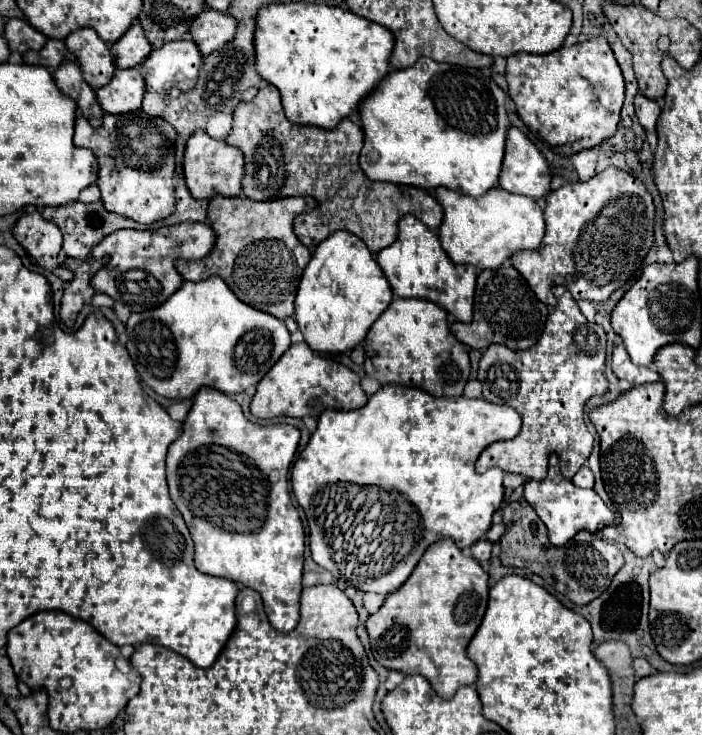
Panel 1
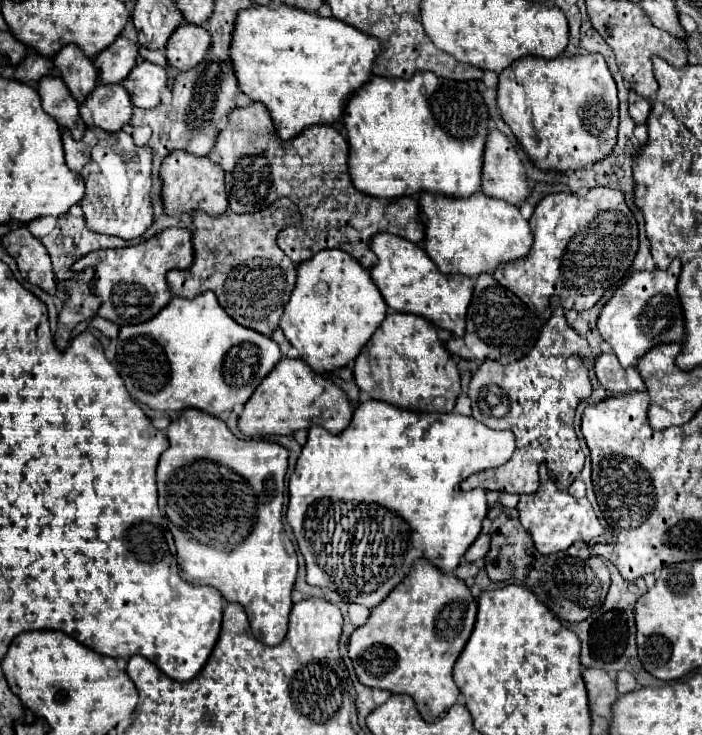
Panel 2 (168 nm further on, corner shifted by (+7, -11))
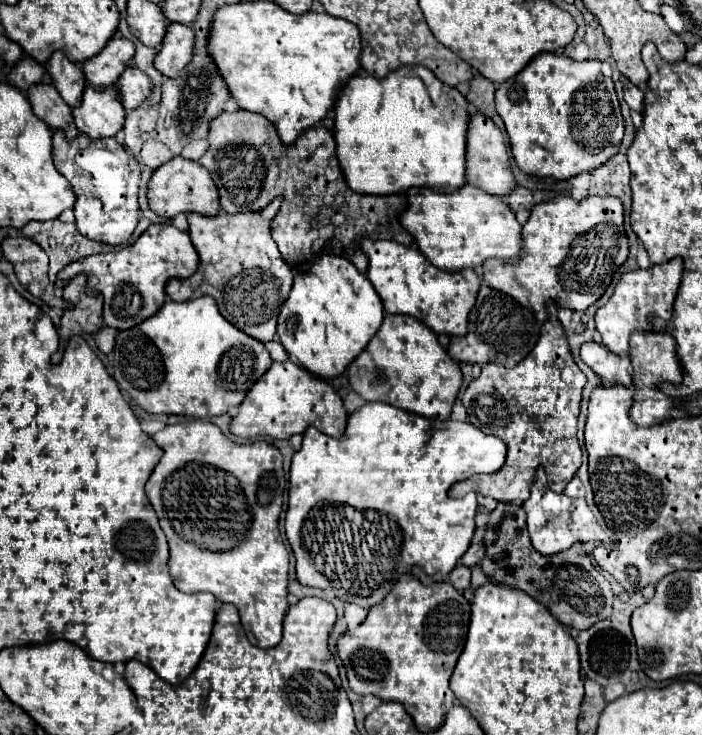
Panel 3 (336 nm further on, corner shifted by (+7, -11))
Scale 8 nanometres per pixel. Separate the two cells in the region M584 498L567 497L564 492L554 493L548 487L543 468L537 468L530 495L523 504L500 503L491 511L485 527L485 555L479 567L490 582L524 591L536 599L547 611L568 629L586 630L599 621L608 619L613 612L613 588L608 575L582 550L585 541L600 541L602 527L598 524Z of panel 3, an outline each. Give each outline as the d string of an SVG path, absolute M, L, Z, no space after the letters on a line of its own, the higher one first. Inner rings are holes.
M537 468L530 495L523 503L527 515L527 530L534 549L541 555L552 556L569 549L576 542L600 541L602 527L598 524L584 498L567 497L564 492L554 493L548 487L543 468Z
M500 503L491 511L485 527L485 555L479 567L487 575L490 582L502 584L513 589L524 591L536 599L547 611L568 629L586 630L599 621L608 619L613 612L613 588L608 575L595 564L593 558L582 550L582 542L572 544L569 549L552 556L541 555L534 549L527 530L527 515L523 504Z

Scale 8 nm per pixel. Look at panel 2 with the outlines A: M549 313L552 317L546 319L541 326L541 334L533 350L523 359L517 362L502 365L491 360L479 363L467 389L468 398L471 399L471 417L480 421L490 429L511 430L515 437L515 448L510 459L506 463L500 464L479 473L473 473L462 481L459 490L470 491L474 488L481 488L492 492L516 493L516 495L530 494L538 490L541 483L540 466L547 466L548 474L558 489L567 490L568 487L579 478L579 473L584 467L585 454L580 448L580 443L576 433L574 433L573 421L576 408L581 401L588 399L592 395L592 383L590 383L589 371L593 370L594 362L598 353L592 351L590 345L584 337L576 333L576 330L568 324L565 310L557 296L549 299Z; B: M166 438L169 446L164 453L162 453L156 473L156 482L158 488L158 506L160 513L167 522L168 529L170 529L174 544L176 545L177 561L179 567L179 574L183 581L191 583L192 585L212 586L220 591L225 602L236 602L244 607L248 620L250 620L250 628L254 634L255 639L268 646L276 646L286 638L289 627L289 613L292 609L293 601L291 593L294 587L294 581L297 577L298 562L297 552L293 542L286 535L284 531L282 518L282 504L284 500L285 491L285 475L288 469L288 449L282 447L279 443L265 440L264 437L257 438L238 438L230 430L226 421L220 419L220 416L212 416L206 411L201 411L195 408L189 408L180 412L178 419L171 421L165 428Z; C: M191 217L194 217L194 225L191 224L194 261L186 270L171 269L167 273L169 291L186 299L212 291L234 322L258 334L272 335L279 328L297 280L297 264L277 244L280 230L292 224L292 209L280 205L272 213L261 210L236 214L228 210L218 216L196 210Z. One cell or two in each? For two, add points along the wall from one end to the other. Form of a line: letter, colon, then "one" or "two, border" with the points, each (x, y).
A: one
B: one
C: one

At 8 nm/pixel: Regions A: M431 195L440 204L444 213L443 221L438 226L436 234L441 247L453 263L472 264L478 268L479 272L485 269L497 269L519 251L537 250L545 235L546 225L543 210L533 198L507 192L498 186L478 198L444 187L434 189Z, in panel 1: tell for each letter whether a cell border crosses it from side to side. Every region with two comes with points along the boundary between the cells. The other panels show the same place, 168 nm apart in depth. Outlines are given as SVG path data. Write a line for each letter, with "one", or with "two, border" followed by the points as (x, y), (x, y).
A: one

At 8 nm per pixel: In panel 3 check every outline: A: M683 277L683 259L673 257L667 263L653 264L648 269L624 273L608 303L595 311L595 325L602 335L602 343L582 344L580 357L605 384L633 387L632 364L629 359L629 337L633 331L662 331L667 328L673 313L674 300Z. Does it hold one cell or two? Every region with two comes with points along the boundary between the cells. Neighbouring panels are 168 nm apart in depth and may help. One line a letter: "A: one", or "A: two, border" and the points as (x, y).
A: two, border (601, 343), (616, 354), (625, 353), (627, 355)

